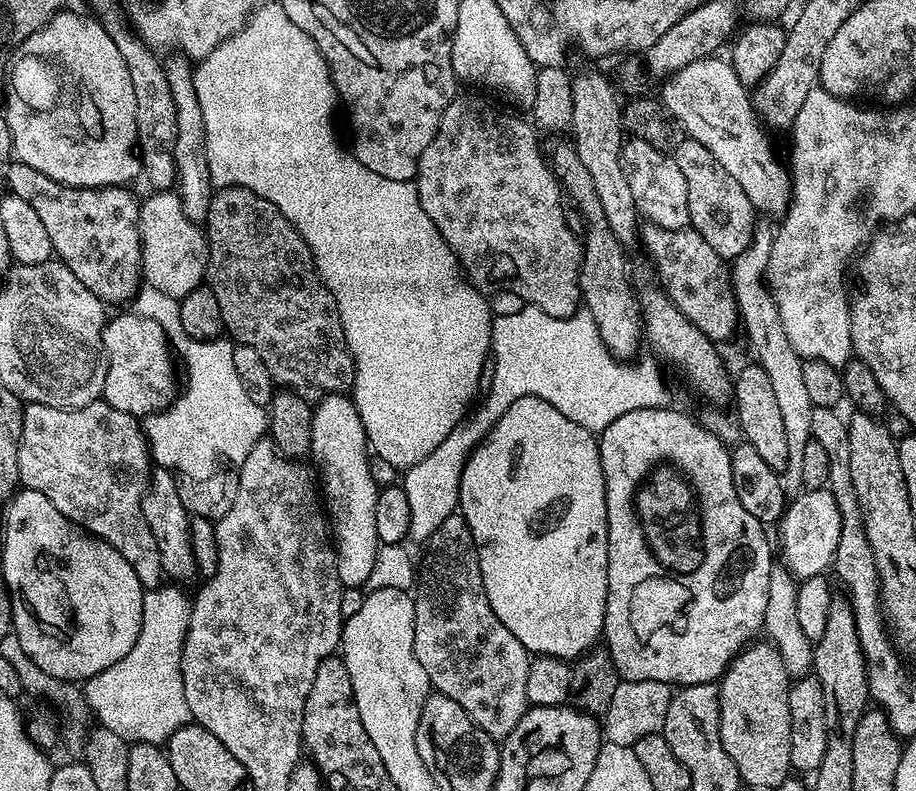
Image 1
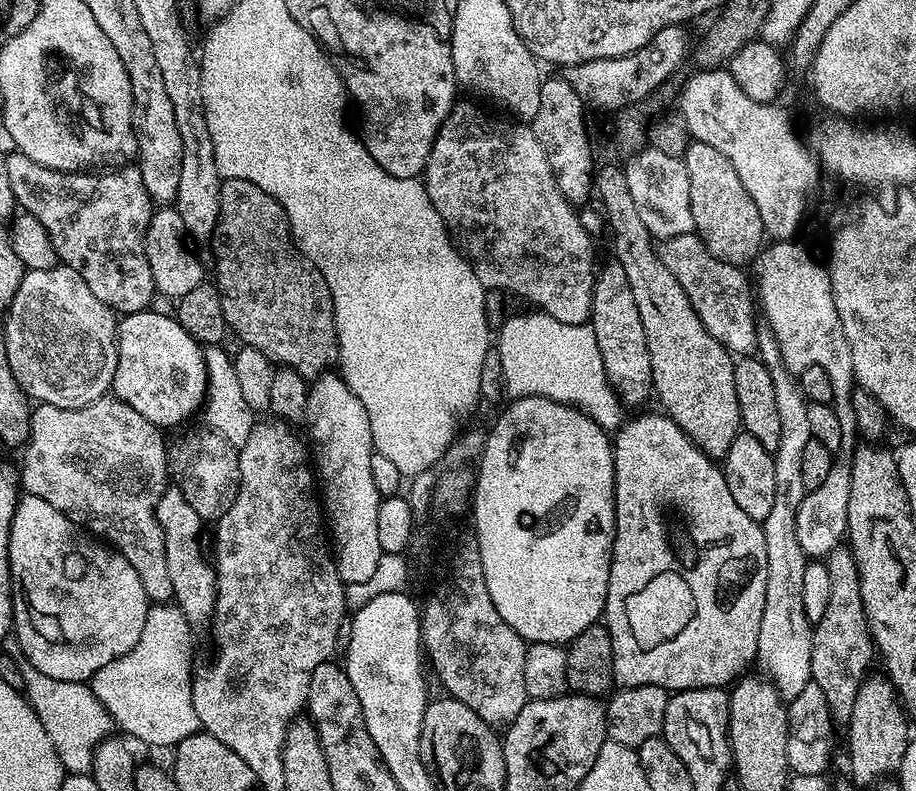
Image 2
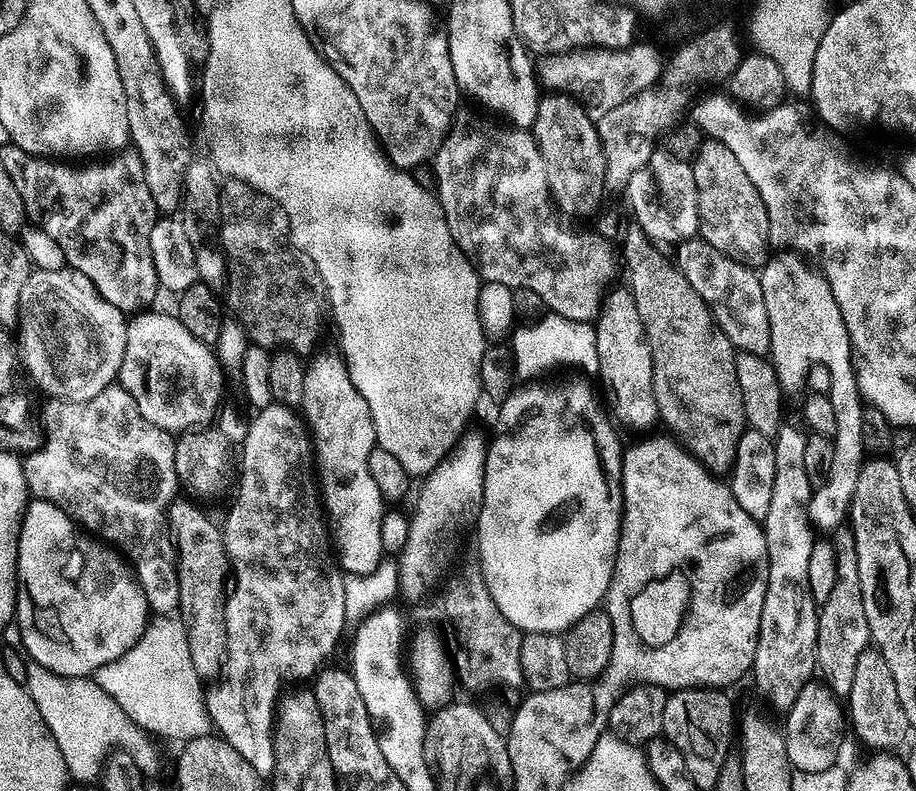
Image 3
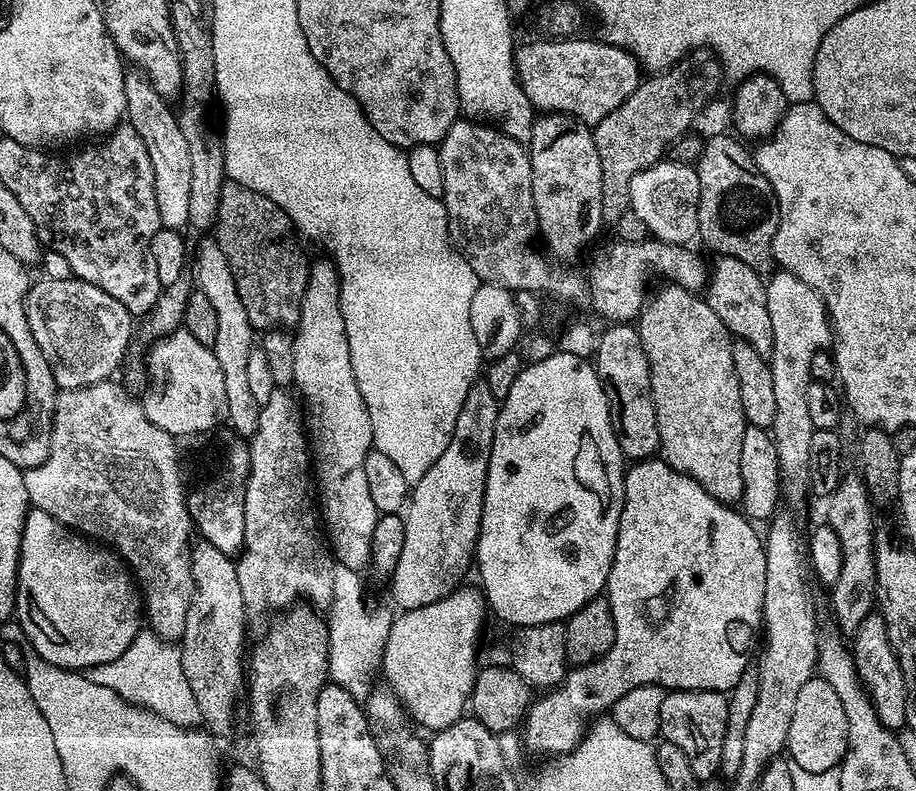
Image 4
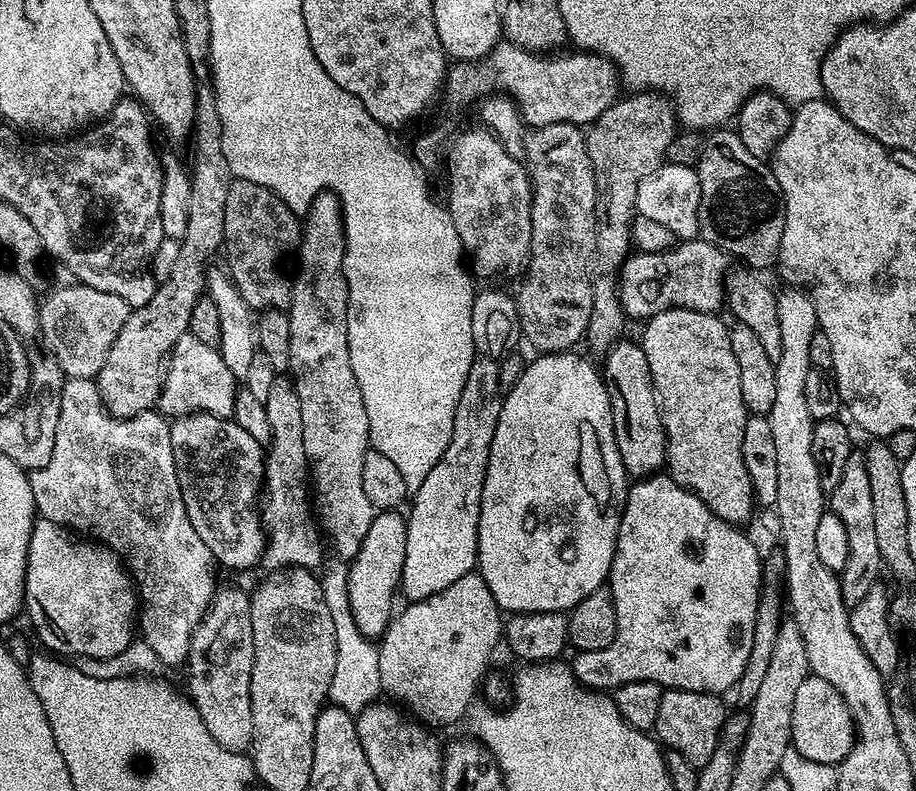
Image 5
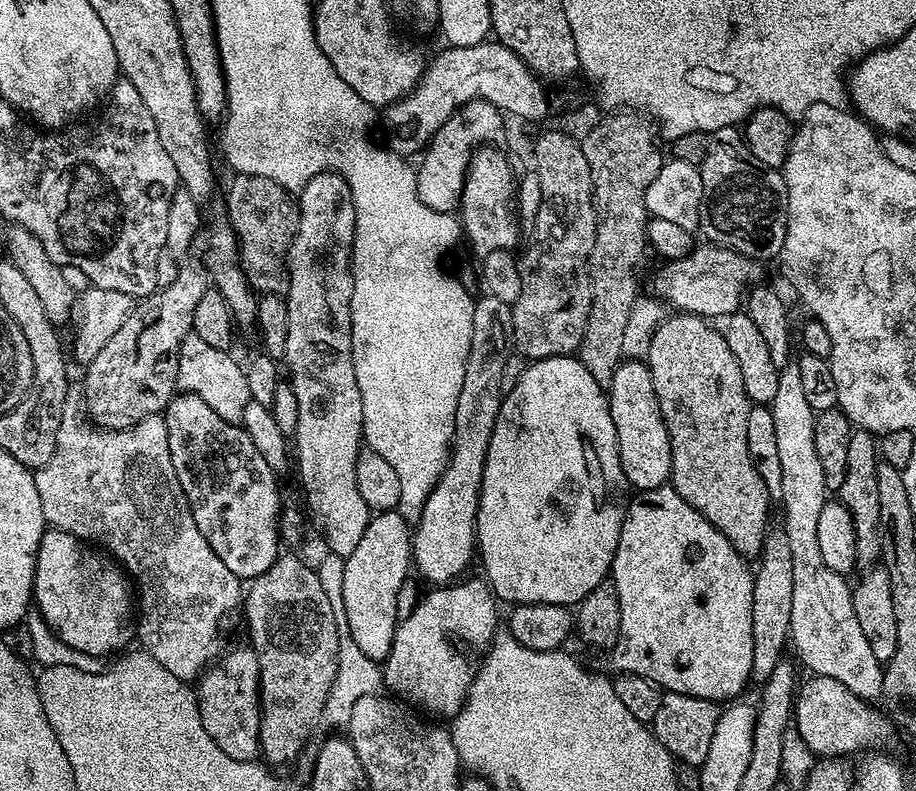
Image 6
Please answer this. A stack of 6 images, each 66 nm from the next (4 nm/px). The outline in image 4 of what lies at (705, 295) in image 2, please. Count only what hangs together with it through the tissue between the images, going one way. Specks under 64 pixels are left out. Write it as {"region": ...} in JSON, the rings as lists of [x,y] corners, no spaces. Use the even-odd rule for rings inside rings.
{"region":[[[717,255],[715,259],[716,261],[711,261],[710,275],[706,285],[706,299],[710,310],[714,310],[714,314],[718,314],[718,318],[722,318],[722,322],[735,339],[750,342],[750,346],[754,346],[754,350],[758,350],[758,354],[771,357],[775,353],[776,347],[774,346],[774,326],[770,326],[770,310],[766,306],[765,277],[750,266],[746,266],[746,262],[738,262],[738,258]]]}

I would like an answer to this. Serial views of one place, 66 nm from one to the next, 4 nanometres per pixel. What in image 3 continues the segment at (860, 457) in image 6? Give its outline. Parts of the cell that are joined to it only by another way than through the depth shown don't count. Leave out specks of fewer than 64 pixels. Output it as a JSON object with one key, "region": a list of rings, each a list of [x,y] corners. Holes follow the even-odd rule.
{"region":[[[841,526],[834,532],[836,550],[836,577],[830,598],[819,605],[816,621],[816,667],[823,683],[837,697],[847,697],[850,686],[854,686],[854,666],[858,666],[858,654],[870,646],[872,631],[866,622],[866,606],[862,606],[862,578],[858,578],[858,550],[851,527]]]}

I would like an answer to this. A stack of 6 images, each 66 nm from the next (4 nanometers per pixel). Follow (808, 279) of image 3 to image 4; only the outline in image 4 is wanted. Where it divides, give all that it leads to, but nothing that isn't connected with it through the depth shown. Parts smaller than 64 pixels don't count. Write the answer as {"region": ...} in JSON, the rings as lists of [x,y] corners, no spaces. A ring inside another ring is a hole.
{"region":[[[776,270],[767,277],[766,306],[770,310],[770,326],[774,326],[774,371],[778,394],[778,414],[774,414],[770,431],[778,450],[783,495],[800,504],[804,495],[807,497],[810,492],[810,438],[814,431],[806,403],[806,390],[814,382],[810,374],[810,358],[833,343],[834,333],[820,293],[789,272]]]}

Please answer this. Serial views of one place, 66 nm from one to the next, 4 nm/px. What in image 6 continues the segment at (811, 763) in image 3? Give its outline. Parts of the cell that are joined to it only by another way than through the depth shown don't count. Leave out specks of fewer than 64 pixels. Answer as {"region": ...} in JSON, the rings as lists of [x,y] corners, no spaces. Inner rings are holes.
{"region":[[[825,676],[807,677],[808,681],[799,685],[794,701],[794,726],[806,742],[806,746],[820,758],[844,758],[850,752],[863,753],[865,750],[880,750],[883,744],[888,744],[892,740],[892,735],[897,735],[898,729],[891,719],[875,703],[858,698],[854,690],[846,690],[842,682],[834,682],[834,678]]]}

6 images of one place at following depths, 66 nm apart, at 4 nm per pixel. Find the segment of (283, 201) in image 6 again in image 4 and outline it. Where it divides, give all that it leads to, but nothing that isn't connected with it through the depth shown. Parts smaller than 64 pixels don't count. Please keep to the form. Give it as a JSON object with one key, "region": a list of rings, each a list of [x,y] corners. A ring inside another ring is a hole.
{"region":[[[225,179],[218,202],[214,237],[229,260],[238,297],[256,330],[295,329],[300,321],[302,294],[306,290],[309,257],[304,257],[292,220],[266,194]]]}

